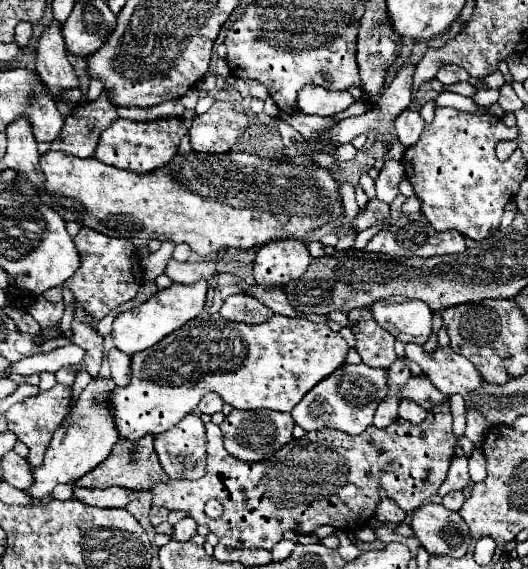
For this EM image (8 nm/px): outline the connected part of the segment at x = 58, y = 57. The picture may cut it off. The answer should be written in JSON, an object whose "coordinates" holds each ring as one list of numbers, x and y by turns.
{"coordinates":[[52,21,38,41,36,71,58,101,64,91,78,87,78,77,64,55,64,37,58,21]]}

